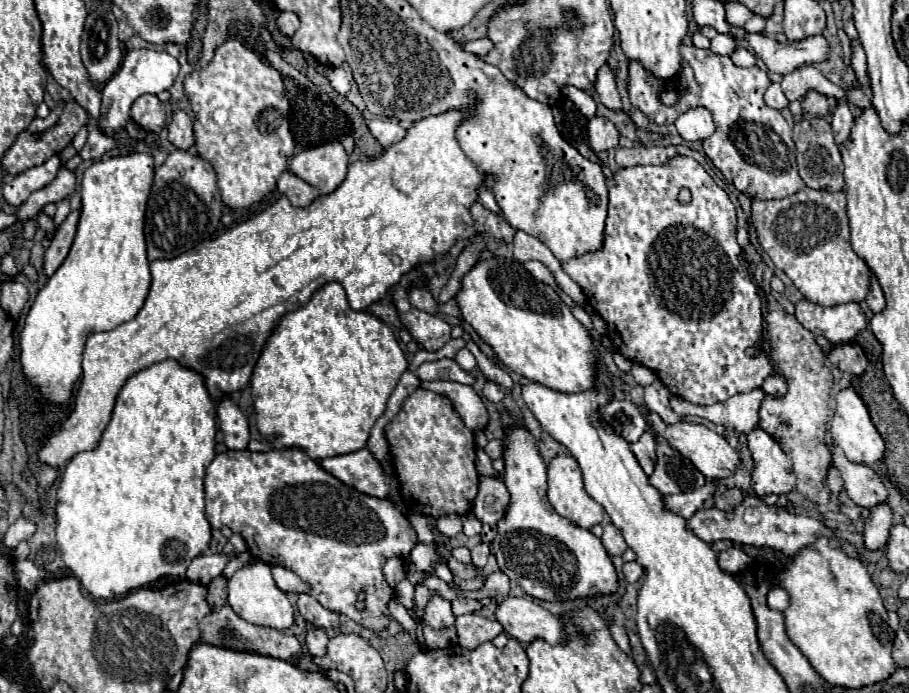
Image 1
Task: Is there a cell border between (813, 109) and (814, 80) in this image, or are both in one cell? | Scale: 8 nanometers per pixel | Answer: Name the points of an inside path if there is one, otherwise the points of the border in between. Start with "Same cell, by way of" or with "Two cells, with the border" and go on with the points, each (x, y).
Two cells, with the border (804, 98), (810, 91), (817, 91), (820, 92), (822, 95), (829, 96), (829, 98), (836, 98), (837, 101)

